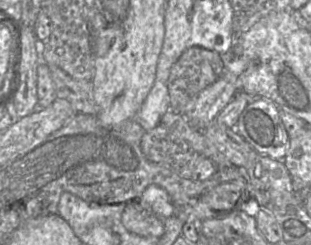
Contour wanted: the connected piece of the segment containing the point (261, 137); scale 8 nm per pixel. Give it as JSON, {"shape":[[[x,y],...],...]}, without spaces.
{"shape":[[[254,98],[240,114],[233,129],[258,154],[275,160],[286,155],[290,138],[280,119],[280,109],[271,100]]]}

